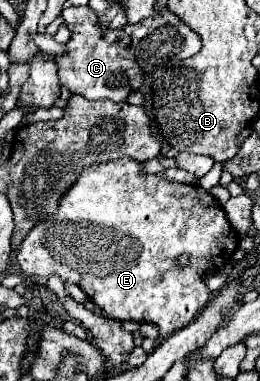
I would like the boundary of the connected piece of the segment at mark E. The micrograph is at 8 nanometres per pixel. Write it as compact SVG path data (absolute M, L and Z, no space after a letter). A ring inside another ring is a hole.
M118 158L84 170L78 182L60 200L58 212L40 222L20 244L18 264L26 276L46 280L58 274L66 282L80 286L86 296L102 306L110 318L150 322L158 326L160 340L188 326L212 300L204 276L226 266L238 248L238 236L226 220L218 200L200 186L170 182L164 176L142 174L132 158ZM178 256L188 256L188 266L178 264Z

